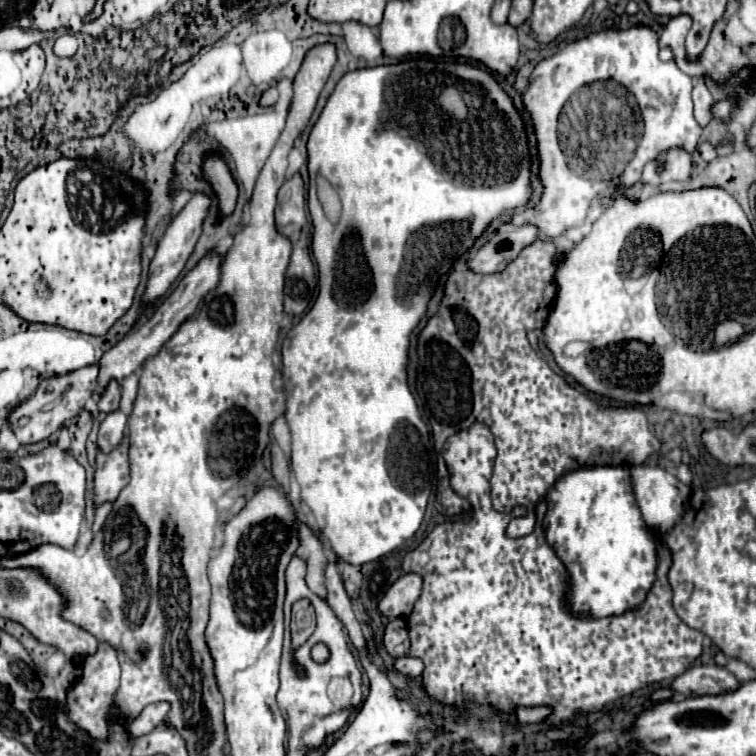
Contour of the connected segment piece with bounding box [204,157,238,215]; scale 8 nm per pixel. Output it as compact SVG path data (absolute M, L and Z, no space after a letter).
M206 157L206 161L204 161L204 177L216 189L222 213L230 215L234 211L234 205L236 205L238 187L234 183L224 159L222 157Z

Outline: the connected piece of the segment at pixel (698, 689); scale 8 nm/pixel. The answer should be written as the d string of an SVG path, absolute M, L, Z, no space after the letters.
M696 665L690 667L686 673L676 677L670 683L670 689L682 695L718 695L726 691L734 691L738 681L726 667L718 665Z

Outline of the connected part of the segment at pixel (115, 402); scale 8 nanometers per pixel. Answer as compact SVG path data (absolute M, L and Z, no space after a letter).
M110 381L106 391L102 393L102 399L98 401L98 409L102 413L112 413L118 409L118 405L120 405L120 385L118 381Z

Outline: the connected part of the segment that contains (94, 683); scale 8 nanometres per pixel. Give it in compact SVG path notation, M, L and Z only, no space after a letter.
M100 643L98 651L94 655L88 655L82 665L80 679L70 687L66 695L66 715L68 719L84 729L92 739L108 741L108 725L112 721L112 709L114 709L114 695L118 691L120 683L120 665L116 649L108 643Z

